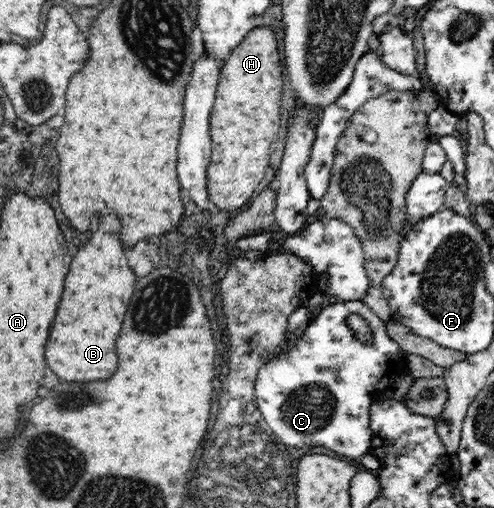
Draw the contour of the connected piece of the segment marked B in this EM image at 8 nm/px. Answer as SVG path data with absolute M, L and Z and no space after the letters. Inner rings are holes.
M114 213L102 215L98 221L98 231L92 233L90 241L82 245L72 259L64 281L64 293L46 343L46 363L60 379L108 379L110 373L116 371L118 357L114 343L138 278L132 269L128 269L120 243L120 229L120 221Z

